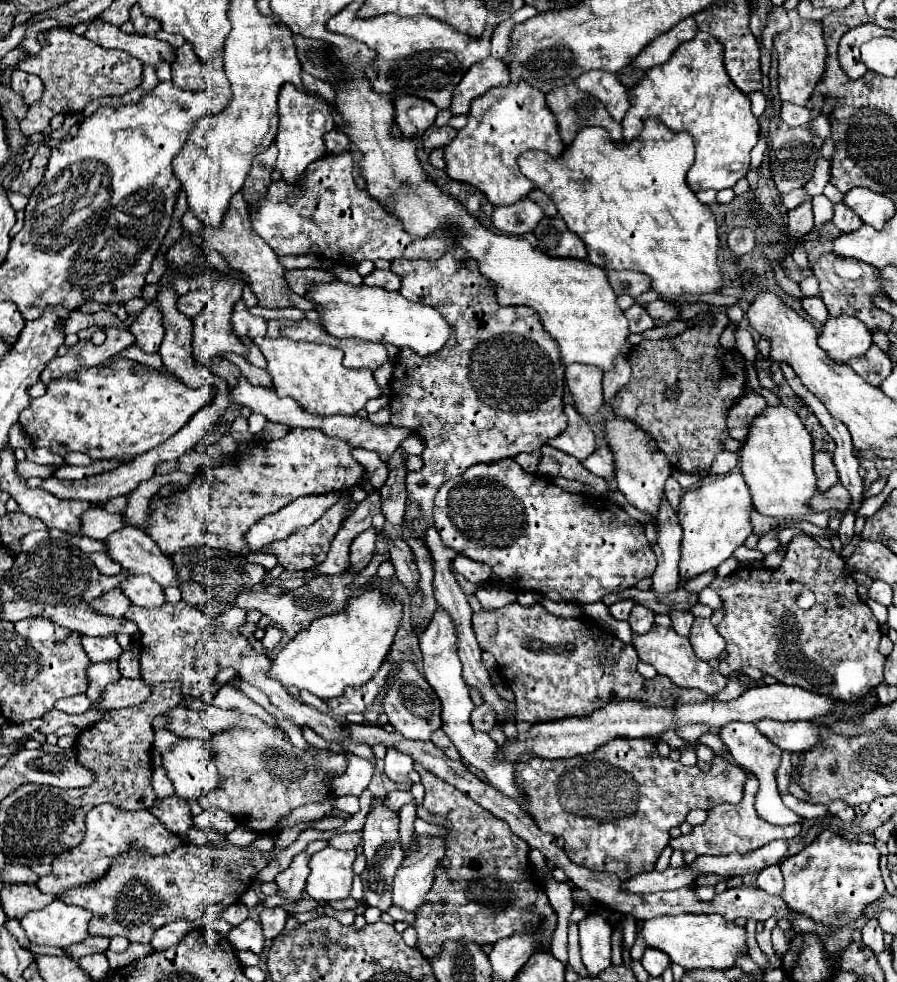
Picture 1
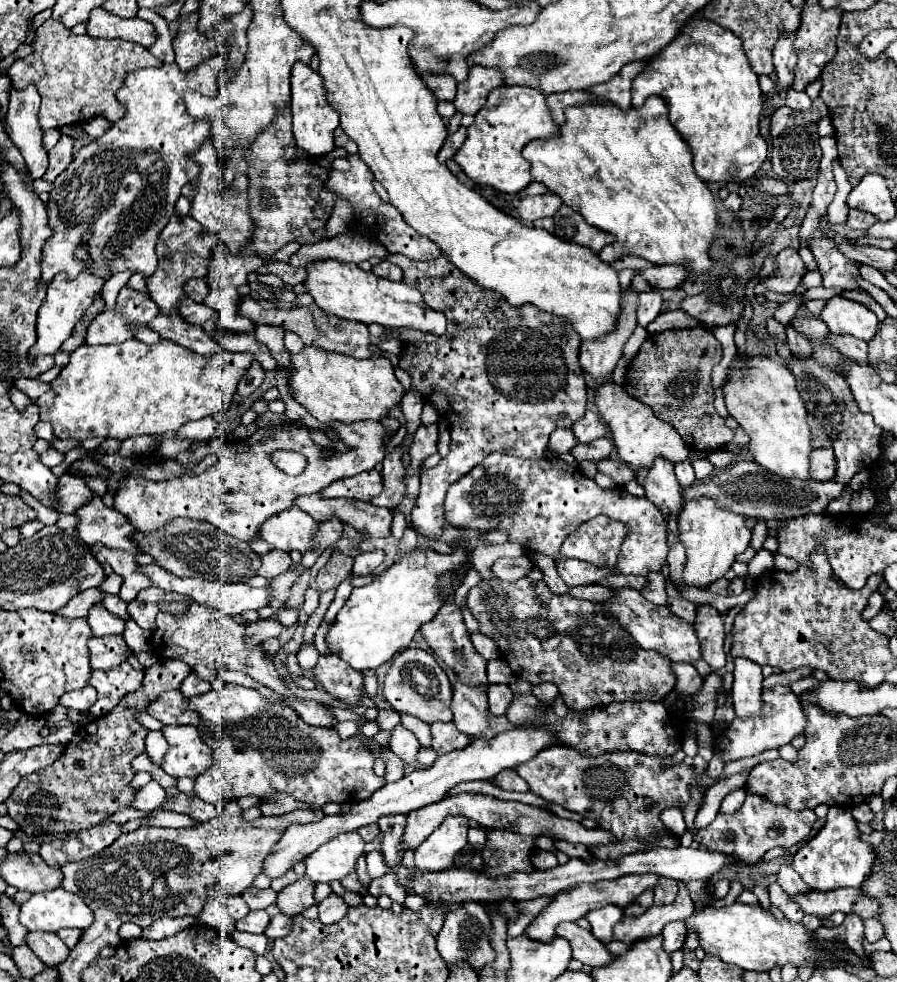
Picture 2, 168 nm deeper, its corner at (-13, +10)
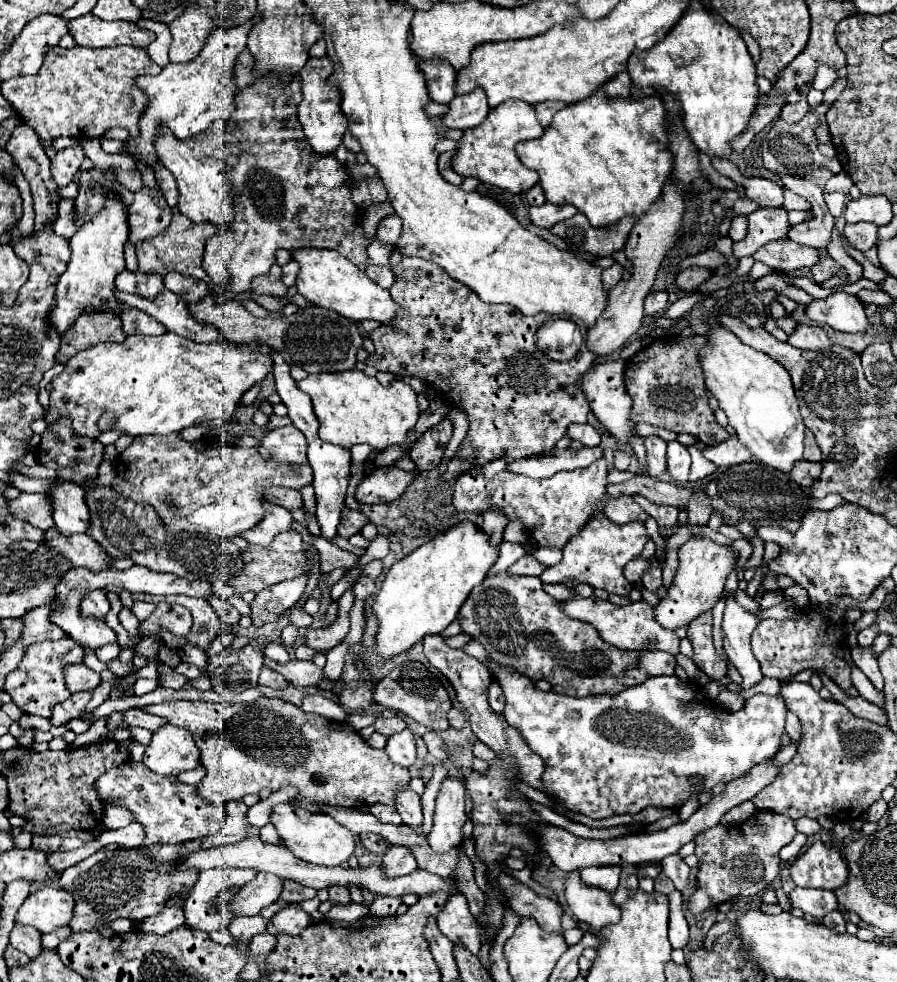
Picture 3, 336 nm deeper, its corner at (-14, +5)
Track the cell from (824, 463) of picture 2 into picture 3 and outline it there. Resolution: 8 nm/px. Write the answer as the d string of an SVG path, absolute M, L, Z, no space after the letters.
M800 460L800 462L796 462L796 466L792 468L790 478L792 478L794 482L798 482L800 486L810 488L810 486L820 478L820 472L822 472L822 462Z

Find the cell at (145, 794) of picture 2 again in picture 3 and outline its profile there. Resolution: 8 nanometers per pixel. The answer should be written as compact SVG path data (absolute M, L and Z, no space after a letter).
M106 806L106 808L104 808L102 824L108 826L110 830L124 828L124 826L128 826L128 824L132 824L132 822L134 822L134 814L132 814L132 810L122 808L122 806Z

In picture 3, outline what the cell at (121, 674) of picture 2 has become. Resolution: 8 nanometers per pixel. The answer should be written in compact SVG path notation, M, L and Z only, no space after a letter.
M68 666L66 670L66 682L68 690L80 692L80 690L94 690L100 684L100 674L92 672L88 666Z

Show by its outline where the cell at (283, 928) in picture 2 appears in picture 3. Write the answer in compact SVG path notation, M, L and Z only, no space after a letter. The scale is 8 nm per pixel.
M258 934L256 938L252 938L250 942L250 956L260 956L260 954L268 954L272 948L276 948L276 936L274 934Z

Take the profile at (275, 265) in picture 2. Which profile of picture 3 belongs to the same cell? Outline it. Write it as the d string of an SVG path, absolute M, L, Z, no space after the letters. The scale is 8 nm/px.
M274 264L268 274L256 276L252 280L252 292L256 294L272 294L272 296L282 296L288 292L288 286L282 282L282 268Z

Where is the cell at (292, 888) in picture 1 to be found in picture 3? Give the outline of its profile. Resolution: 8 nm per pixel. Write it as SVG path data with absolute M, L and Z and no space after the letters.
M286 904L274 918L272 924L278 932L284 934L300 934L308 924L310 916L298 904Z

